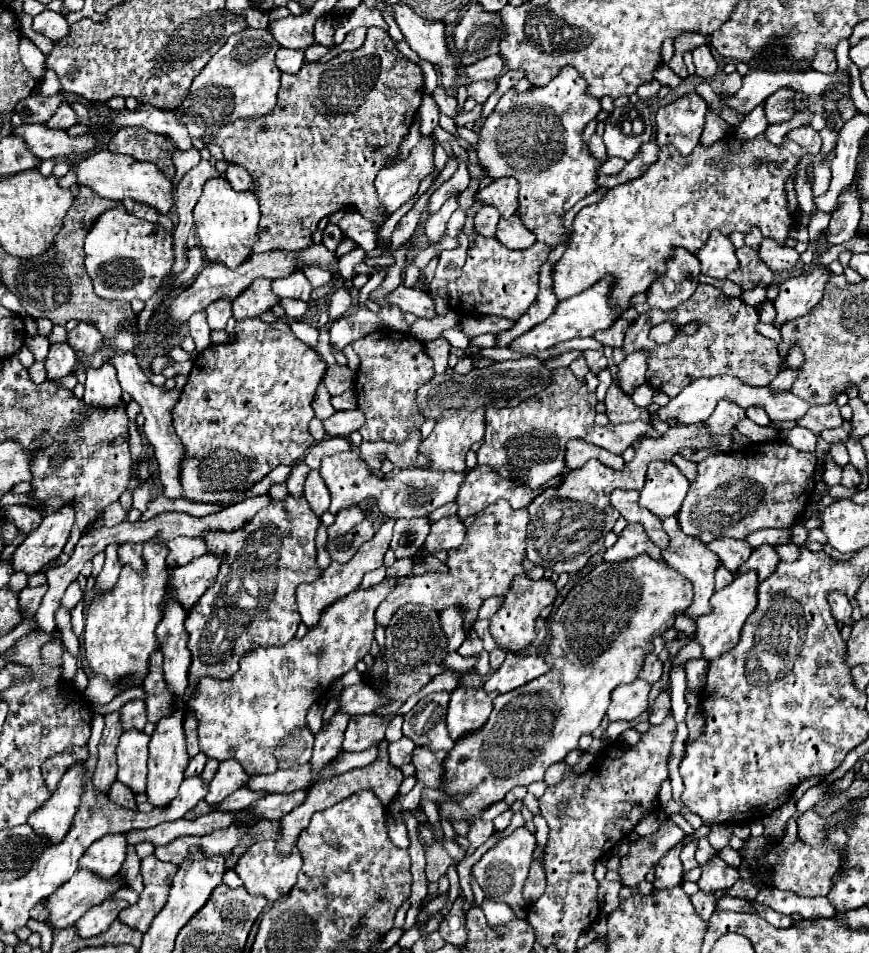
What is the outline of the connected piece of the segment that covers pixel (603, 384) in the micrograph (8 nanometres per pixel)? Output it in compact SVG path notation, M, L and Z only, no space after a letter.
M605 368L605 370L601 370L599 374L597 374L597 378L599 378L599 386L597 386L597 398L599 398L599 402L603 402L603 398L605 398L605 392L607 392L607 388L615 382L613 380L613 376L611 376L611 372Z

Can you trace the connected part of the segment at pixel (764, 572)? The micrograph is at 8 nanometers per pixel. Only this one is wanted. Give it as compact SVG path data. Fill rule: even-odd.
M763 544L753 550L751 558L739 568L739 574L747 572L747 570L757 570L759 580L767 580L773 574L773 570L777 568L777 564L779 564L779 554L775 552L775 546Z

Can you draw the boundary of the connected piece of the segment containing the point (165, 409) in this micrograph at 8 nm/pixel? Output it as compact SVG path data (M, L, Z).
M119 352L115 356L115 360L113 360L113 366L117 368L117 378L119 378L121 388L131 394L131 398L141 406L141 414L145 416L143 432L145 432L147 440L153 444L153 448L155 448L155 458L159 462L159 472L161 472L159 474L159 480L163 484L165 496L169 500L177 500L177 498L181 498L181 482L179 482L179 476L181 476L181 460L185 460L185 456L187 456L185 454L185 446L181 444L179 436L173 430L173 424L171 424L171 408L179 400L179 392L177 390L167 392L165 388L153 386L149 382L147 374L139 368L137 358L133 356L133 352Z

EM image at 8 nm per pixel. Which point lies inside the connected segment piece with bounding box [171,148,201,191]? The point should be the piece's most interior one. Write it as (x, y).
(184, 160)

